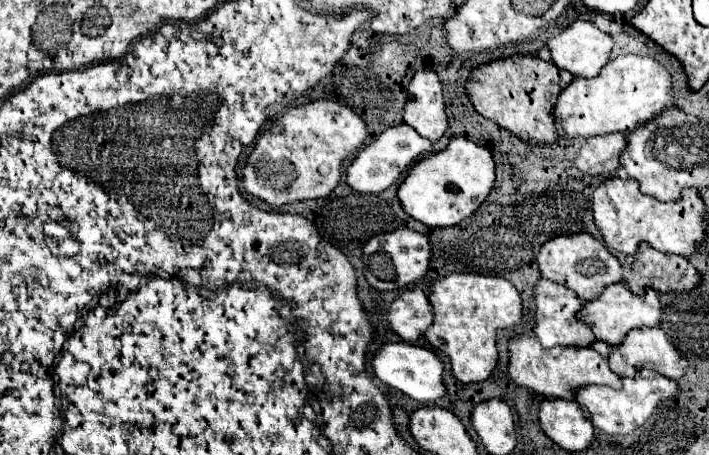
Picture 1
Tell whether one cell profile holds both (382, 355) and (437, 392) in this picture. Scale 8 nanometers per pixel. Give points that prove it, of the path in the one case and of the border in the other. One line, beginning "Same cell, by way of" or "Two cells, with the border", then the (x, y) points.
Same cell, by way of (393, 377)

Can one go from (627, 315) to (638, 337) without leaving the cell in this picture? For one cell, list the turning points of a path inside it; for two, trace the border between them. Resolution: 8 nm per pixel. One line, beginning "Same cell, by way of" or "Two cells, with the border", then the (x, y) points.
Two cells, with the border (613, 347), (617, 344), (620, 344), (620, 341), (623, 341), (623, 338), (627, 335), (627, 332), (630, 332), (633, 328), (660, 327)

